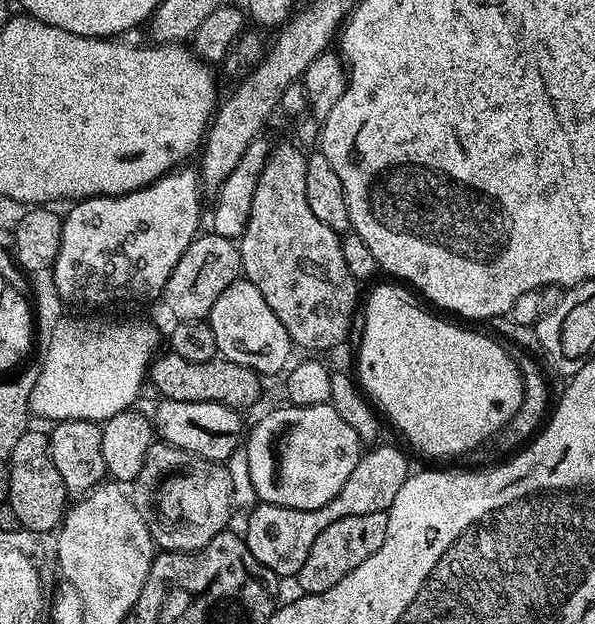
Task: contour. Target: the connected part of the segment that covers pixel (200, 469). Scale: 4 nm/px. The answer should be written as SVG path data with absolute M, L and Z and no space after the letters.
M155 441L148 449L148 457L144 457L144 469L140 469L132 484L132 498L140 517L144 517L155 544L162 551L198 551L208 545L212 537L227 530L229 523L226 522L234 507L232 477L228 477L223 464L213 463L198 455L189 455L188 452L179 451L161 441Z

